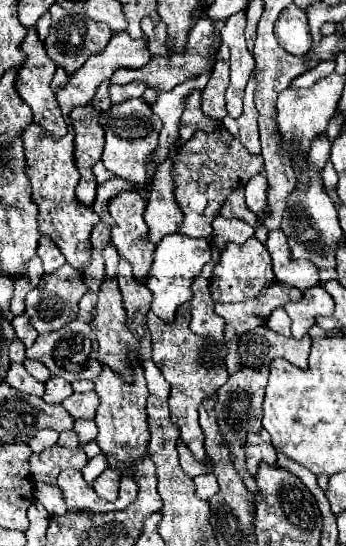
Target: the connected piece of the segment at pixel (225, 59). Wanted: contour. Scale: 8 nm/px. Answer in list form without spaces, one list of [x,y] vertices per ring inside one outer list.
[[[223,44],[217,50],[217,60],[213,66],[213,74],[201,92],[201,108],[203,114],[209,118],[221,120],[227,116],[225,110],[225,90],[229,86],[229,48]]]

